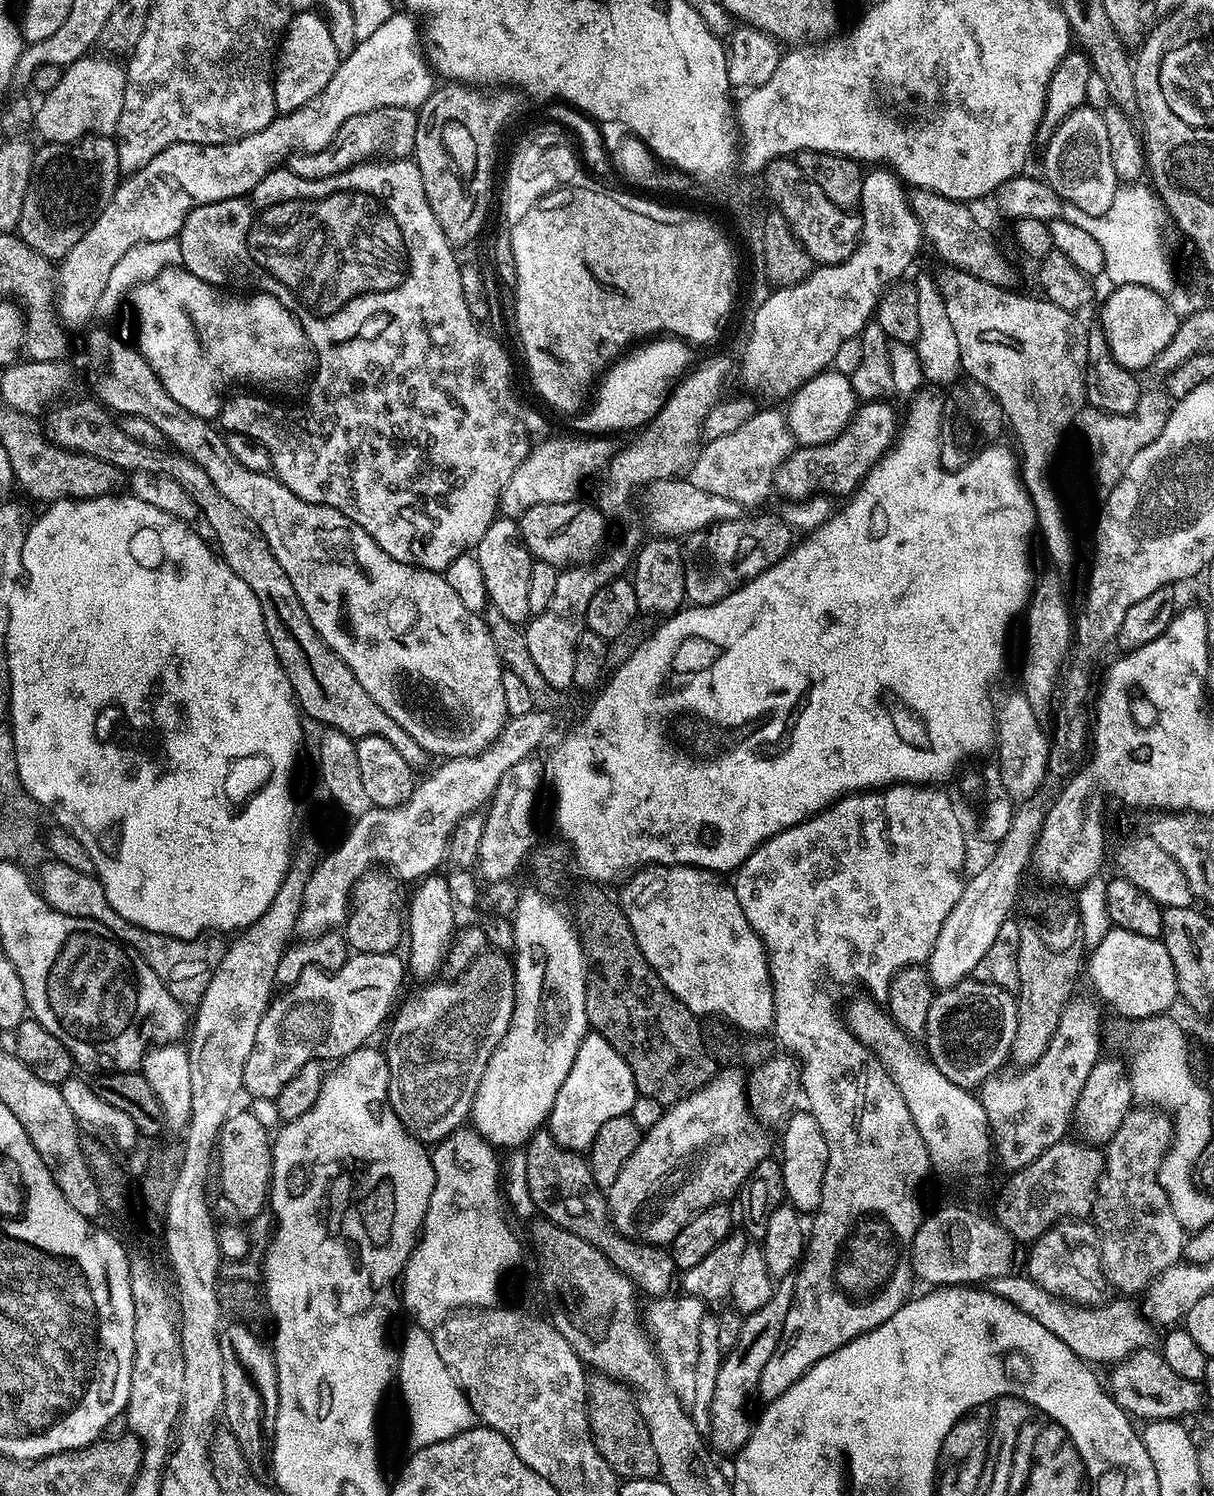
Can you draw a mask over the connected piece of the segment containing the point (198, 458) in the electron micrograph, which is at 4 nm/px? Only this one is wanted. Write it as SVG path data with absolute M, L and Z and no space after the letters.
M96 328L85 338L84 364L88 367L88 384L90 387L96 388L95 399L121 417L137 416L138 418L146 418L146 422L154 422L154 426L158 426L158 430L162 430L165 441L169 445L172 445L181 455L193 460L202 470L206 470L210 482L214 482L214 487L224 497L230 498L230 502L234 502L234 506L238 506L238 510L242 510L242 514L246 514L246 518L250 518L250 522L254 522L254 526L258 526L258 530L266 538L274 558L278 558L278 566L282 566L282 570L286 570L286 578L290 578L306 614L310 614L310 622L314 626L314 630L318 630L318 634L331 646L334 654L338 654L338 658L342 658L342 662L346 662L346 666L350 666L354 678L358 678L358 682L362 682L362 690L366 690L366 694L370 694L370 698L374 698L374 702L378 702L378 706L382 706L382 710L386 710L386 714L390 714L390 718L394 718L394 722L398 722L398 726L402 726L402 730L406 730L406 734L410 734L410 738L414 738L414 742L418 742L418 746L422 746L425 752L433 757L449 758L473 756L492 744L494 738L504 729L505 720L509 719L506 701L502 695L502 674L506 669L501 664L499 652L491 638L491 630L484 624L483 615L479 612L466 610L466 605L459 600L458 594L454 594L450 582L446 582L446 578L441 573L418 568L414 564L403 564L390 558L390 554L386 554L386 550L382 550L382 546L378 546L378 542L374 542L374 538L370 538L370 534L366 534L366 530L362 530L362 526L350 522L350 518L346 518L346 514L321 504L306 502L293 494L283 482L276 479L275 475L258 473L250 470L247 466L242 466L238 458L232 456L225 433L215 423L203 420L198 414L190 414L190 410L186 410L186 406L178 406L178 402L174 402L174 398L170 398L166 386L162 386L158 374L154 374L154 370L148 365L139 349L131 343L129 344L122 337L115 336L108 328Z

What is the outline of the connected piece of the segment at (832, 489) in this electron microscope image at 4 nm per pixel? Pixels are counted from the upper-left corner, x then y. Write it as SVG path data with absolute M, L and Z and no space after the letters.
M864 402L856 409L856 415L853 416L844 433L835 438L829 439L818 446L800 446L792 453L792 457L780 468L776 475L774 485L777 493L781 492L791 501L798 502L803 498L810 498L815 494L827 494L829 497L836 496L847 497L849 494L859 488L860 483L864 481L864 475L872 469L897 442L898 437L898 412L891 408L888 402Z

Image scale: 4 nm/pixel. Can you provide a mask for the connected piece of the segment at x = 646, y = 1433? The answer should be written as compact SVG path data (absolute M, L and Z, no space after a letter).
M592 1374L587 1377L588 1425L596 1449L624 1480L650 1480L660 1475L658 1454L650 1442L650 1430L636 1404L633 1389L613 1376Z

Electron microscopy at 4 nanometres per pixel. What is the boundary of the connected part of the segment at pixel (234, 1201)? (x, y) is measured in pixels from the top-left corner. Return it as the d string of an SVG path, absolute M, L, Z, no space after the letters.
M251 1110L240 1111L233 1111L221 1126L215 1159L218 1161L218 1176L220 1172L220 1188L229 1206L240 1216L256 1216L270 1204L273 1141L269 1129L254 1118Z

